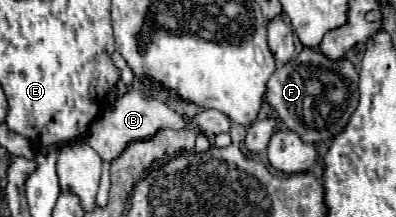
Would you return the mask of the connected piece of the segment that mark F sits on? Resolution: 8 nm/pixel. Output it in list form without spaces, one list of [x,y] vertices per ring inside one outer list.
[[[305,47],[297,59],[277,69],[267,81],[263,101],[271,107],[271,115],[279,121],[279,129],[297,133],[305,143],[321,143],[333,139],[345,129],[359,105],[359,73],[349,59],[327,59],[319,49]]]

